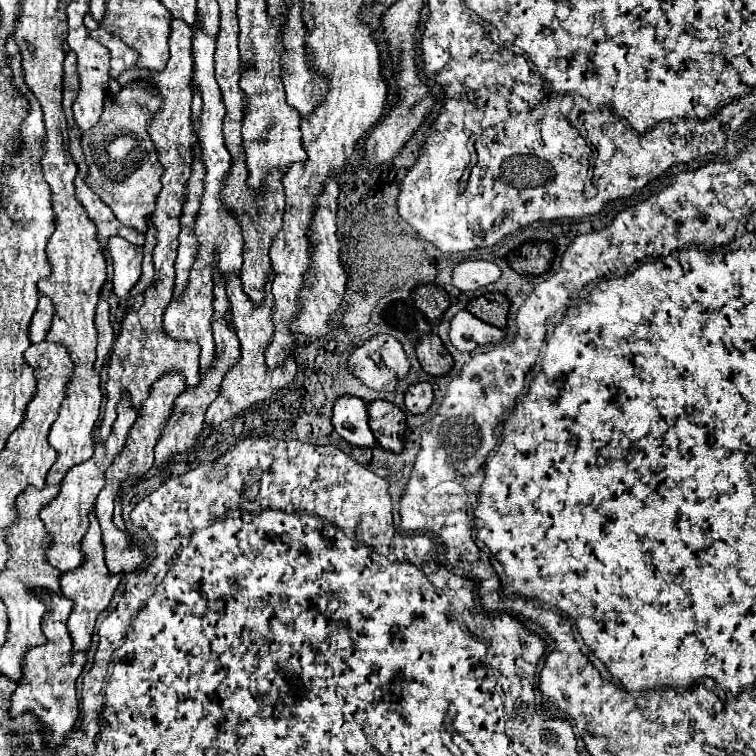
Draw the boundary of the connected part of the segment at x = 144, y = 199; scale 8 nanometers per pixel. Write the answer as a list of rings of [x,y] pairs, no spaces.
[[[127,82],[119,94],[107,94],[105,102],[103,102],[103,114],[101,120],[83,134],[81,138],[81,148],[85,154],[85,162],[87,162],[87,186],[113,210],[113,214],[119,218],[121,224],[131,226],[137,232],[147,232],[147,220],[153,216],[155,210],[155,198],[161,192],[161,174],[163,168],[159,166],[159,158],[157,158],[157,150],[147,134],[147,126],[155,114],[155,110],[161,106],[159,96],[155,96],[151,92],[151,86],[147,82]]]

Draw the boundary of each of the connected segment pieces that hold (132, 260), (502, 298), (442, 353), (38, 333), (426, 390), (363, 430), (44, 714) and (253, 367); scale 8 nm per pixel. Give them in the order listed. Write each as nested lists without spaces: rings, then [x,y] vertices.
[[[113,236],[107,240],[107,252],[113,258],[113,292],[121,300],[129,300],[131,288],[141,278],[143,248],[131,246],[127,240]]]
[[[489,292],[489,294],[473,298],[467,304],[467,312],[471,312],[477,318],[483,318],[483,322],[489,322],[497,328],[505,328],[507,312],[509,312],[509,298],[499,292]]]
[[[425,334],[415,344],[421,368],[431,376],[443,376],[453,368],[453,358],[437,334]]]
[[[39,298],[39,304],[37,304],[37,310],[29,322],[29,340],[31,344],[37,344],[37,342],[43,342],[45,340],[45,334],[51,326],[51,318],[53,318],[53,306],[51,302],[47,302],[47,298]]]
[[[417,382],[405,392],[405,406],[411,414],[423,414],[433,402],[433,388],[427,382]]]
[[[341,396],[333,404],[333,428],[335,432],[345,438],[353,446],[365,446],[373,448],[375,446],[375,436],[371,434],[369,428],[369,418],[367,418],[367,406],[361,398],[357,396]]]
[[[35,588],[35,596],[45,604],[47,612],[43,616],[43,634],[47,638],[45,644],[33,646],[31,650],[25,652],[23,656],[23,678],[17,684],[17,690],[11,696],[11,708],[9,714],[11,718],[21,716],[23,712],[31,710],[37,714],[37,718],[49,728],[47,742],[49,748],[53,750],[67,732],[71,732],[79,708],[77,708],[77,698],[75,698],[75,680],[83,672],[87,652],[71,652],[73,650],[73,638],[67,630],[67,618],[73,610],[73,602],[61,594],[55,594],[45,588]]]
[[[225,274],[225,280],[227,280],[227,296],[229,296],[229,302],[231,302],[231,320],[233,320],[235,332],[237,332],[239,342],[241,342],[241,358],[235,366],[231,366],[225,372],[225,378],[223,378],[221,388],[219,388],[219,396],[213,400],[213,404],[207,410],[205,424],[213,426],[213,428],[217,428],[221,424],[221,418],[233,420],[237,414],[241,414],[241,410],[245,410],[247,406],[271,396],[275,390],[285,388],[295,378],[293,356],[287,358],[285,364],[275,368],[275,370],[269,370],[267,364],[265,364],[265,348],[267,348],[267,342],[271,338],[271,330],[267,326],[269,324],[269,312],[265,312],[263,304],[261,306],[249,304],[251,300],[243,292],[241,280],[237,278],[237,274]]]

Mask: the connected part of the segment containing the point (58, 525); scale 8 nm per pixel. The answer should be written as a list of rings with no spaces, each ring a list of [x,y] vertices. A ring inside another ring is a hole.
[[[123,394],[119,406],[117,406],[117,420],[113,422],[113,430],[109,434],[107,440],[101,440],[97,438],[95,440],[95,446],[93,446],[93,456],[91,460],[83,462],[83,464],[77,464],[69,470],[69,474],[63,478],[61,482],[61,492],[57,494],[55,500],[51,500],[43,510],[41,510],[41,520],[45,522],[51,538],[53,538],[53,544],[51,544],[51,550],[47,552],[47,560],[59,568],[61,572],[67,572],[71,568],[77,568],[81,566],[83,562],[83,552],[81,552],[81,538],[87,534],[87,528],[89,528],[89,518],[87,514],[95,508],[95,498],[97,494],[101,492],[103,488],[103,472],[107,470],[107,466],[111,464],[111,458],[115,458],[115,454],[119,454],[119,450],[123,450],[123,442],[133,426],[137,418],[137,412],[135,408],[131,406],[131,400],[127,398],[127,394]]]

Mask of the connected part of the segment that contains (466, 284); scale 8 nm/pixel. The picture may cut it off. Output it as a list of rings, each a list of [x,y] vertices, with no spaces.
[[[465,260],[457,264],[453,270],[453,286],[457,286],[463,292],[471,292],[495,282],[499,276],[501,276],[501,270],[493,262]]]

